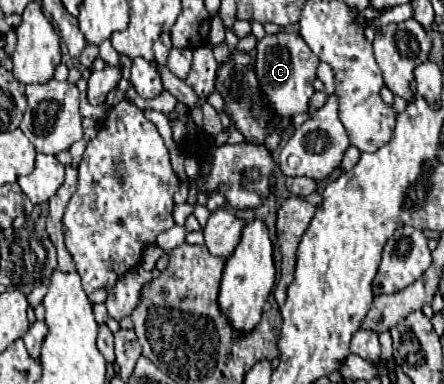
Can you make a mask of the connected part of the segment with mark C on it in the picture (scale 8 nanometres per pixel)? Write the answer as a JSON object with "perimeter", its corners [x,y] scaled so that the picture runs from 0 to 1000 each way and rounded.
{"perimeter":[[[631,81],[617,91],[599,91],[581,107],[577,122],[577,190],[595,242],[604,247],[613,279],[635,305],[658,305],[667,294],[694,289],[694,263],[707,242],[707,206],[721,154],[698,133],[689,107],[671,86]]]}

